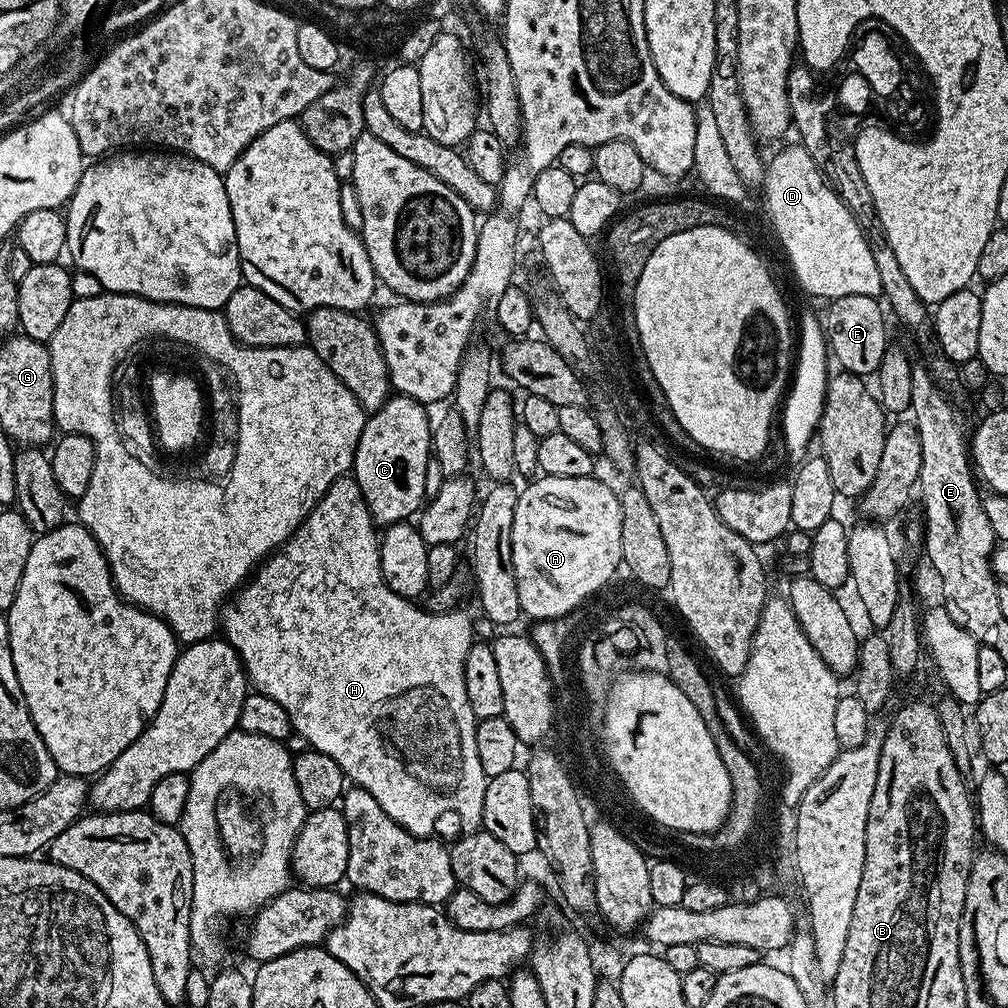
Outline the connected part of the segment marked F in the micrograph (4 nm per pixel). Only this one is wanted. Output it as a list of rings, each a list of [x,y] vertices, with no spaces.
[[[851,294],[850,297],[838,297],[827,306],[826,318],[827,347],[831,355],[836,355],[839,367],[861,378],[871,377],[880,369],[882,354],[890,347],[888,328],[884,325],[885,309],[880,309],[881,301],[866,294]]]

